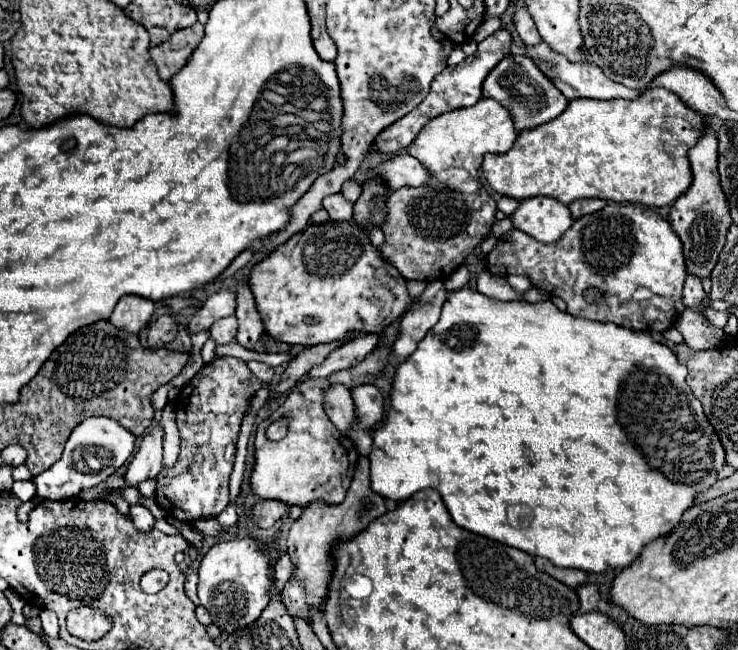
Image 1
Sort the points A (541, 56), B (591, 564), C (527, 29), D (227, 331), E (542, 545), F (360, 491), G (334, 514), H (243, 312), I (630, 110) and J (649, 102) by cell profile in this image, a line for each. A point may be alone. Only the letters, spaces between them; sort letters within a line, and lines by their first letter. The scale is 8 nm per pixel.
A
B E
C
D
F G
H
I J

